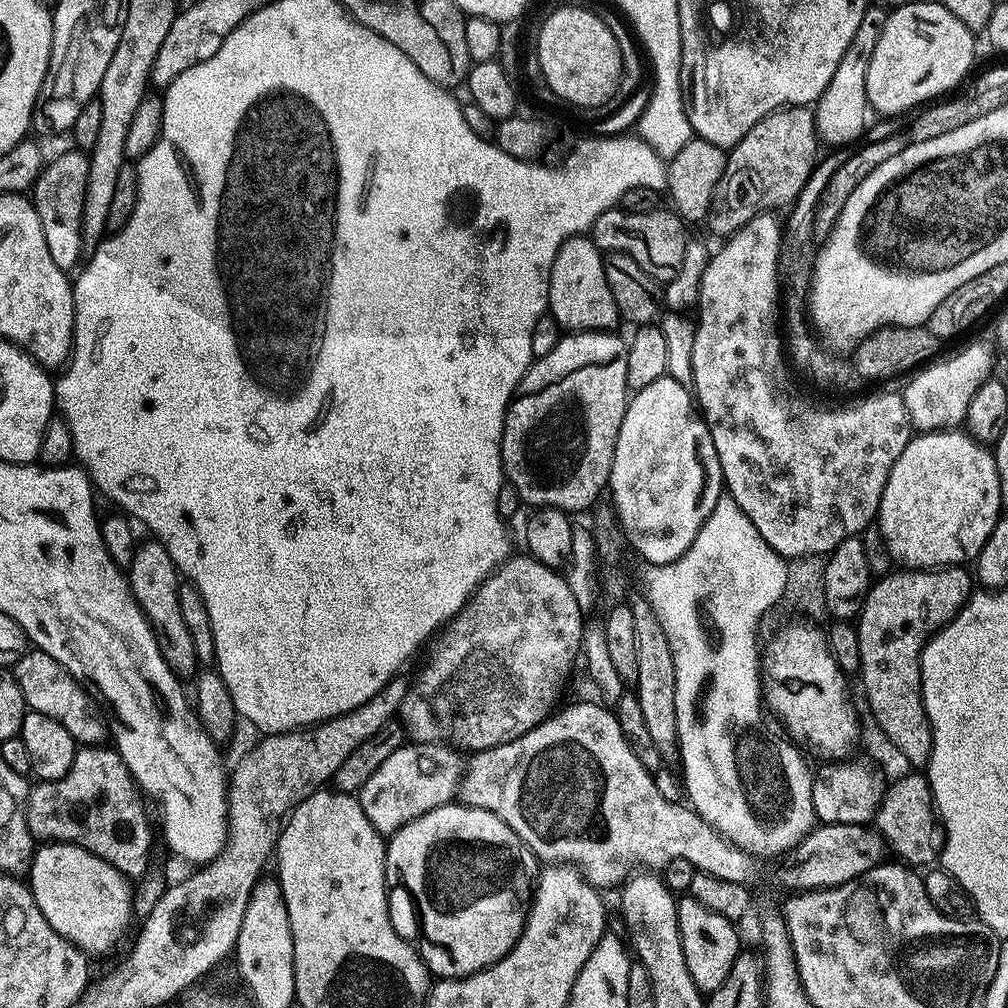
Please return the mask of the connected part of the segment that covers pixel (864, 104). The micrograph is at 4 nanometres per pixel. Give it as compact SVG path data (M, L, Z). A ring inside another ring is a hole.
M876 2L869 3L862 14L862 22L858 22L858 34L850 38L850 46L846 46L846 54L842 54L842 62L838 62L838 70L834 70L834 78L830 78L830 86L814 105L816 130L824 136L832 146L848 146L851 140L863 137L866 132L864 119L870 113L868 95L866 94L866 70L870 70L870 57L874 54L874 46L878 46L878 38L882 35L882 26L886 26L889 9Z

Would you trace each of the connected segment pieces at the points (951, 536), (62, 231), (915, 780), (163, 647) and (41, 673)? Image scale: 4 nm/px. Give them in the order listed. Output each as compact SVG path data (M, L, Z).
M945 430L913 435L906 450L898 454L898 462L894 462L882 490L878 527L884 535L888 553L897 565L908 570L927 570L964 566L975 561L1001 515L995 455L980 441L972 439L967 431Z
M71 151L64 152L53 160L51 157L30 189L31 202L38 210L38 218L42 222L42 234L46 234L50 258L54 258L56 265L66 273L71 273L81 263L86 252L82 218L86 202L88 159L81 151Z
M912 774L912 775L916 775L916 776L904 776L901 778L901 780L896 780L893 782L893 784L889 783L887 787L885 787L884 797L880 799L880 808L876 811L876 815L874 817L874 828L875 828L875 831L879 833L879 835L882 837L885 845L887 845L887 847L891 849L891 851L893 848L893 850L896 851L897 854L901 856L901 857L900 856L897 856L897 857L899 857L899 859L903 861L905 865L920 866L916 864L928 864L924 866L932 866L932 865L935 865L937 861L939 861L940 859L940 849L943 848L944 846L944 834L943 834L941 825L938 823L936 809L932 803L932 791L930 790L928 786L927 775L924 775L924 774Z
M148 538L145 544L144 541L137 543L132 563L127 565L126 575L134 598L156 636L162 658L166 658L166 662L177 676L191 677L197 671L198 661L194 642L190 642L190 630L186 630L186 621L182 619L182 606L178 606L181 585L181 581L176 580L178 569L170 558L166 546L155 538Z
M33 647L14 665L14 675L24 695L24 703L31 711L50 714L50 718L62 722L77 745L96 746L103 741L100 739L104 736L104 716L92 701L93 693L81 681L74 679L61 664L54 662L50 654Z

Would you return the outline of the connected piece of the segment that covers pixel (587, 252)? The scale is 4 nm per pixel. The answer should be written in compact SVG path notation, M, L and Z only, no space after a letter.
M581 234L578 236L571 236L563 246L558 250L558 254L554 258L554 266L550 274L550 290L548 291L548 312L556 319L561 329L571 330L573 333L577 332L607 332L615 329L616 323L621 323L622 317L618 306L614 302L614 294L610 294L610 282L606 282L606 270L604 269L604 256L599 248L596 247L595 242L592 241L587 235Z

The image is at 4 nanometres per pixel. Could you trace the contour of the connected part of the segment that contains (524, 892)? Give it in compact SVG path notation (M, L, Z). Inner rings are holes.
M463 802L444 804L440 808L430 810L418 818L414 818L406 826L402 826L396 832L387 837L384 849L384 880L389 886L388 913L392 919L392 925L397 934L409 942L414 941L417 952L424 960L429 973L436 978L459 978L462 976L473 976L481 972L488 965L501 960L505 954L518 942L518 938L524 929L526 919L526 905L534 895L534 881L538 876L538 857L528 845L502 822L494 814L490 814L481 808L469 808Z

